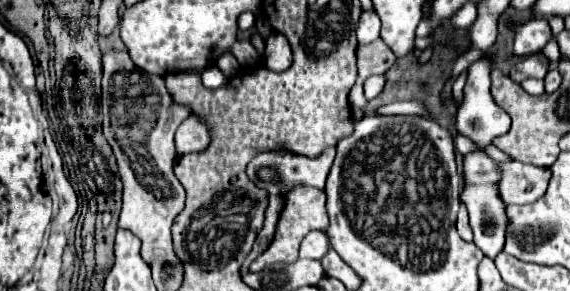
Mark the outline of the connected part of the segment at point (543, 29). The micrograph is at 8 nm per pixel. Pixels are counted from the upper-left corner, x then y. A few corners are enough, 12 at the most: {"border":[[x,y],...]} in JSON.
{"border":[[548,20],[514,24],[512,56],[522,58],[550,40]]}

